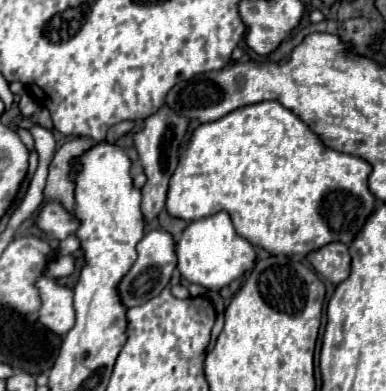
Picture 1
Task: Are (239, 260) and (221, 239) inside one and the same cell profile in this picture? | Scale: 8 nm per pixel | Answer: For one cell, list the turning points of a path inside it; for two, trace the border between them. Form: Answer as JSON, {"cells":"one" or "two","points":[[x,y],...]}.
{"cells":"one","points":[[234,265],[225,267]]}

